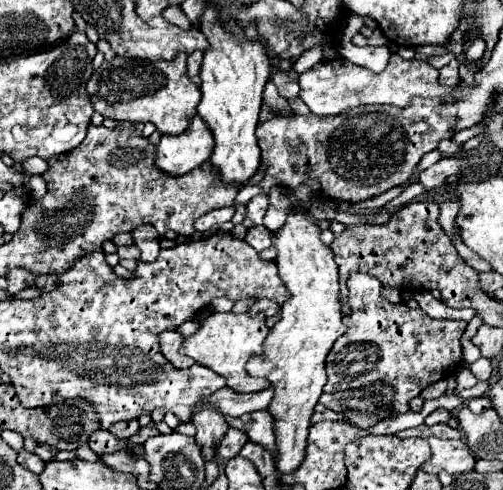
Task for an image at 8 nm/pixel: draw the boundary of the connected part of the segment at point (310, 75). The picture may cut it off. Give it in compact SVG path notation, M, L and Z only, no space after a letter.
M397 53L391 55L385 71L381 73L371 73L369 69L353 65L351 61L345 61L345 59L321 61L299 75L299 87L301 87L299 97L315 115L339 115L347 109L369 105L369 103L387 103L387 105L407 107L413 97L437 97L445 101L447 97L459 95L457 87L447 89L445 85L439 85L437 69L433 65L417 61L417 59L407 61L399 57Z

